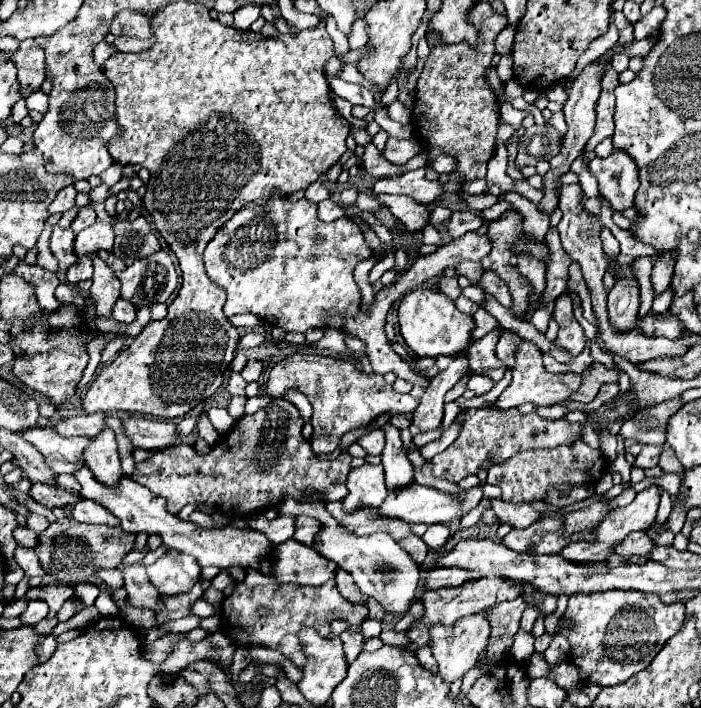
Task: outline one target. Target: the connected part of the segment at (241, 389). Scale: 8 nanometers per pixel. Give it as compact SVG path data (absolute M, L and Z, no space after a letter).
M231 372L229 382L227 382L227 392L229 394L245 394L245 384L247 382L237 372Z

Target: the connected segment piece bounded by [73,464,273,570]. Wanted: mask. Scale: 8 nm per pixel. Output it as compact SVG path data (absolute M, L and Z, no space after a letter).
M83 464L73 476L81 484L81 494L89 500L97 500L109 512L113 512L121 520L121 528L125 532L131 532L131 534L145 532L149 536L157 534L157 536L161 536L163 546L175 548L179 552L195 556L197 562L201 564L201 568L205 568L205 566L217 566L217 568L237 566L237 568L243 568L243 570L249 570L249 568L259 570L261 558L267 558L269 552L271 552L273 544L261 532L239 530L233 524L229 524L225 528L205 530L205 528L195 526L189 520L181 520L177 514L171 514L167 510L165 500L161 500L159 496L153 496L153 492L149 492L149 488L137 484L129 476L123 476L121 484L117 484L117 488L105 488L103 484L97 484L97 480L93 480L93 474L89 472L87 464Z

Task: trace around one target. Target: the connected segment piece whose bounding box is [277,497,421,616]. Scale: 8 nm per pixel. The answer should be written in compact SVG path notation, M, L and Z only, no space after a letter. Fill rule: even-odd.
M285 497L277 508L280 514L295 517L309 515L319 520L325 526L325 530L321 534L321 546L313 546L313 548L317 552L321 552L321 556L333 560L335 564L339 564L339 568L349 572L353 576L355 584L359 586L359 590L365 596L375 598L387 612L397 614L397 616L409 614L409 606L415 600L415 590L419 584L421 570L413 562L413 558L387 532L377 532L371 536L355 536L355 534L343 530L337 524L337 520L331 518L331 514L325 510L325 503L321 501L300 503L291 497Z

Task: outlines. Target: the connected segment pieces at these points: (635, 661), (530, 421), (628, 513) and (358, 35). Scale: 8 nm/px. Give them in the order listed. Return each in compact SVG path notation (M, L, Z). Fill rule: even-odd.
M607 590L597 594L575 594L569 598L567 610L561 616L561 622L567 626L559 628L559 634L569 640L571 644L571 662L579 670L579 678L583 682L593 682L601 688L617 686L631 678L633 674L641 672L651 664L657 652L663 648L665 640L677 634L685 620L685 604L663 604L657 594L645 592L625 592L625 590Z
M497 406L467 408L457 414L455 422L457 420L461 420L461 432L457 440L445 452L437 454L431 460L433 476L445 478L449 482L459 482L469 474L477 474L479 470L489 470L493 464L501 464L521 450L557 448L573 444L577 436L583 436L581 424L571 424L567 420L545 420L537 412L521 414L517 408L509 408L509 412L501 412L501 408Z
M651 486L643 492L639 492L635 496L635 500L623 508L615 508L595 530L593 530L593 536L595 540L593 542L587 542L587 540L579 540L579 542L571 542L569 546L565 546L561 550L561 556L565 560L571 560L571 562L579 562L579 564L591 564L591 562L601 562L601 560L607 560L611 554L613 554L613 548L631 532L635 530L647 530L649 524L653 524L655 520L655 514L657 514L657 506L659 506L659 490L657 486Z
M355 22L351 28L351 34L349 34L349 46L351 46L351 50L355 50L355 48L361 48L365 44L367 44L367 24Z

